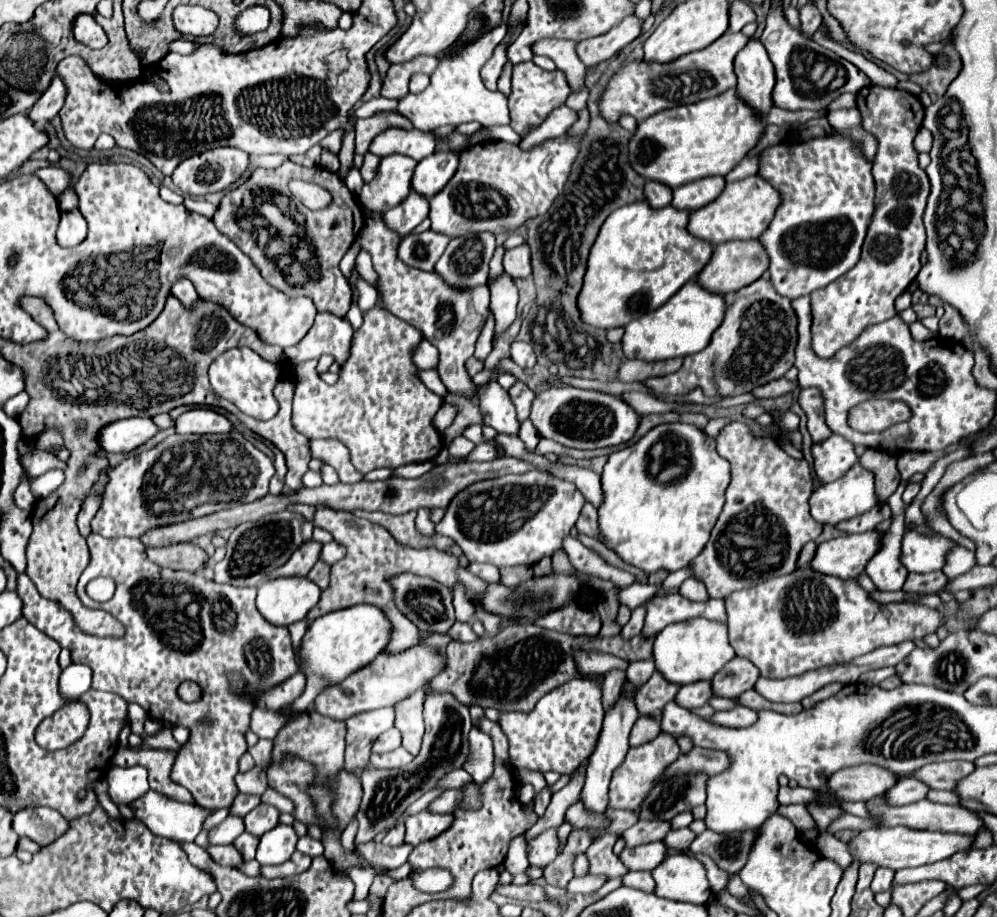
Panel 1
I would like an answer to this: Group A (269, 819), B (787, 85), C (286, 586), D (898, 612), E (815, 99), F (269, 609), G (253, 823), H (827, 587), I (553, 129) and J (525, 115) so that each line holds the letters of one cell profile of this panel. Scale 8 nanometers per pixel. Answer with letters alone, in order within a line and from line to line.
A G
B E
C F
D H
I
J

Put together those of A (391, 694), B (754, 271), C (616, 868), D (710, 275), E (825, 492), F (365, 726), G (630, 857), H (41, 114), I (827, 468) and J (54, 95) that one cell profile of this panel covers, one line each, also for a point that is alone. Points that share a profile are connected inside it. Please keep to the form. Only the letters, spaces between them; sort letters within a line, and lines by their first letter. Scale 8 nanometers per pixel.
A
B D
C
E
F
G
H J
I

